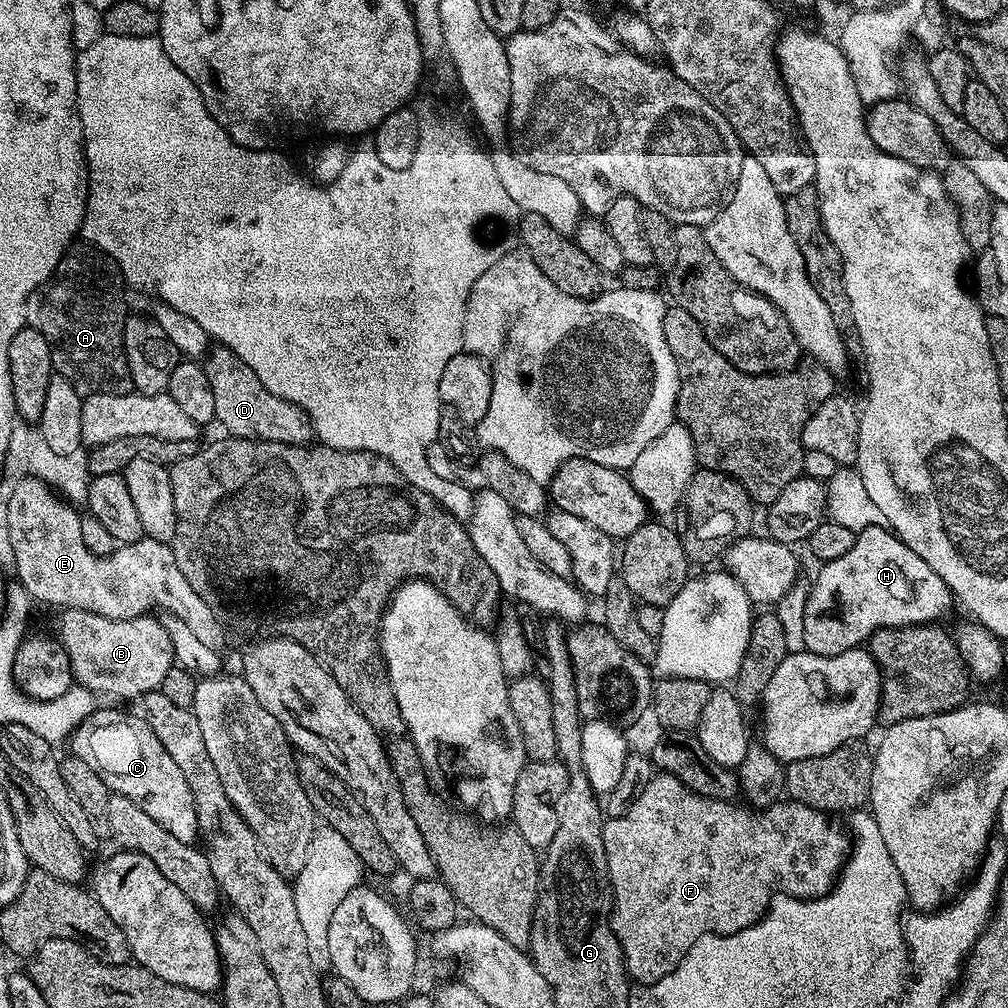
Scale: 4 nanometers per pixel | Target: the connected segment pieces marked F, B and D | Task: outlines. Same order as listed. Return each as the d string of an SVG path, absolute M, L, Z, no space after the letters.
M668 772L653 775L650 782L638 794L638 798L626 810L626 814L613 816L604 824L604 849L606 850L606 866L608 867L608 886L612 889L612 933L618 938L620 949L624 955L624 966L629 977L636 980L640 986L647 986L666 978L678 966L678 962L694 946L698 938L706 935L729 936L741 932L756 924L769 908L774 893L795 896L797 900L815 900L818 896L825 896L831 892L850 851L850 840L847 835L835 832L828 825L829 817L816 808L795 802L777 802L769 808L756 811L751 807L739 808L736 802L714 800L710 796L699 796L691 792L678 778Z
M65 608L56 620L56 632L60 647L68 655L75 683L81 688L88 688L97 697L117 696L120 700L142 698L147 692L155 692L160 687L162 678L174 665L171 638L152 614L135 616L129 620L115 620L99 616L86 610Z
M216 346L207 353L206 371L210 378L210 390L214 390L215 423L225 428L228 436L243 440L265 440L283 444L308 444L313 439L312 422L302 409L270 394L262 382L231 350Z

